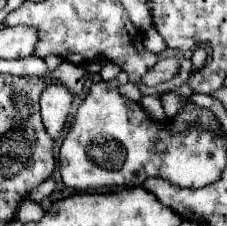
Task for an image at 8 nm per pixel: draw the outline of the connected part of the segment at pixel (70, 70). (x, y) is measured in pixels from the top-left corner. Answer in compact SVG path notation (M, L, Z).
M64 61L64 63L60 63L60 65L56 67L56 73L52 73L52 77L60 79L62 83L66 83L68 89L70 89L74 95L78 95L78 93L82 91L82 85L84 85L84 83L82 83L82 81L84 81L84 67Z

